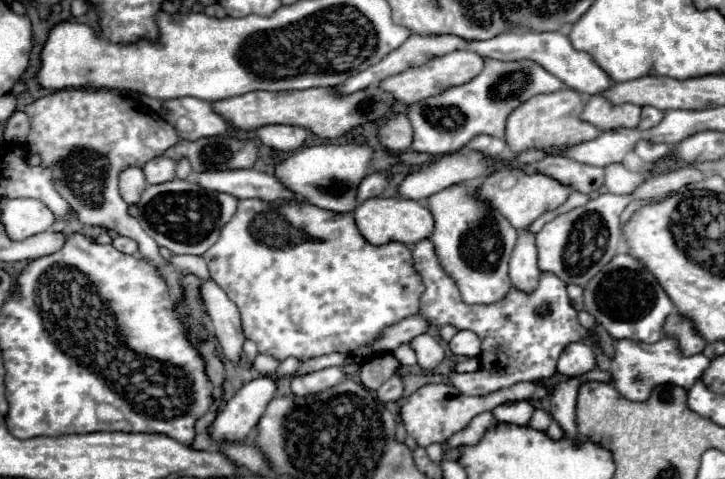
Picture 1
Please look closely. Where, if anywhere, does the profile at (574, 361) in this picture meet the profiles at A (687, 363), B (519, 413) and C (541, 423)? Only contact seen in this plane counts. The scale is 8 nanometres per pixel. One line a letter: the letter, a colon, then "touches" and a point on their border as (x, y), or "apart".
A: touches (596, 355)
B: apart
C: apart

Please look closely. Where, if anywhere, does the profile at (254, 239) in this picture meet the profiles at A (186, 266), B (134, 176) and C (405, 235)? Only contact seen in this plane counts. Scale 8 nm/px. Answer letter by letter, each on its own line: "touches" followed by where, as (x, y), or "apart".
A: touches (206, 265)
B: apart
C: touches (374, 243)

